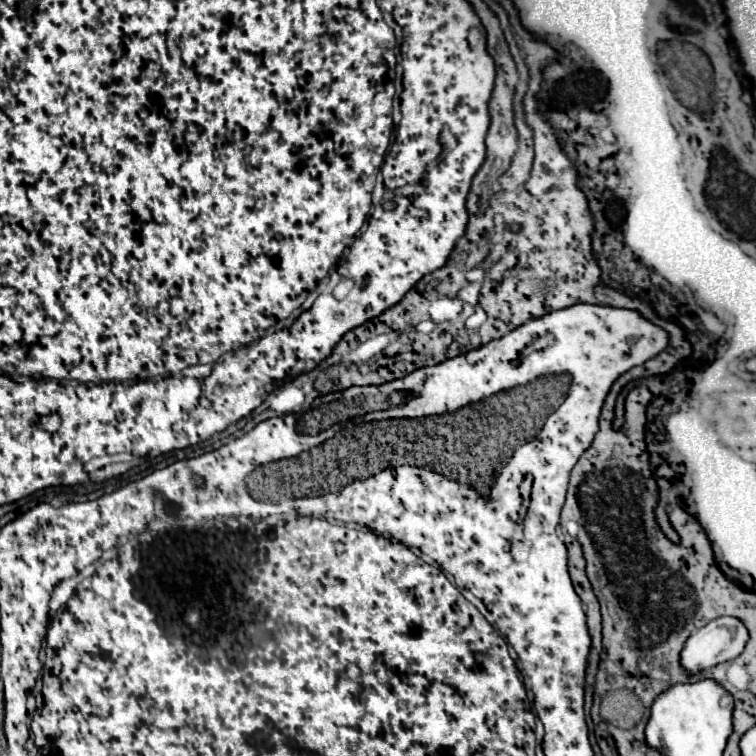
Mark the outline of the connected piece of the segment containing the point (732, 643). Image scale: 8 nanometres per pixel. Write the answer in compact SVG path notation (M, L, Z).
M720 616L688 638L680 658L688 672L698 674L720 662L734 660L742 654L748 638L748 628L740 618Z

